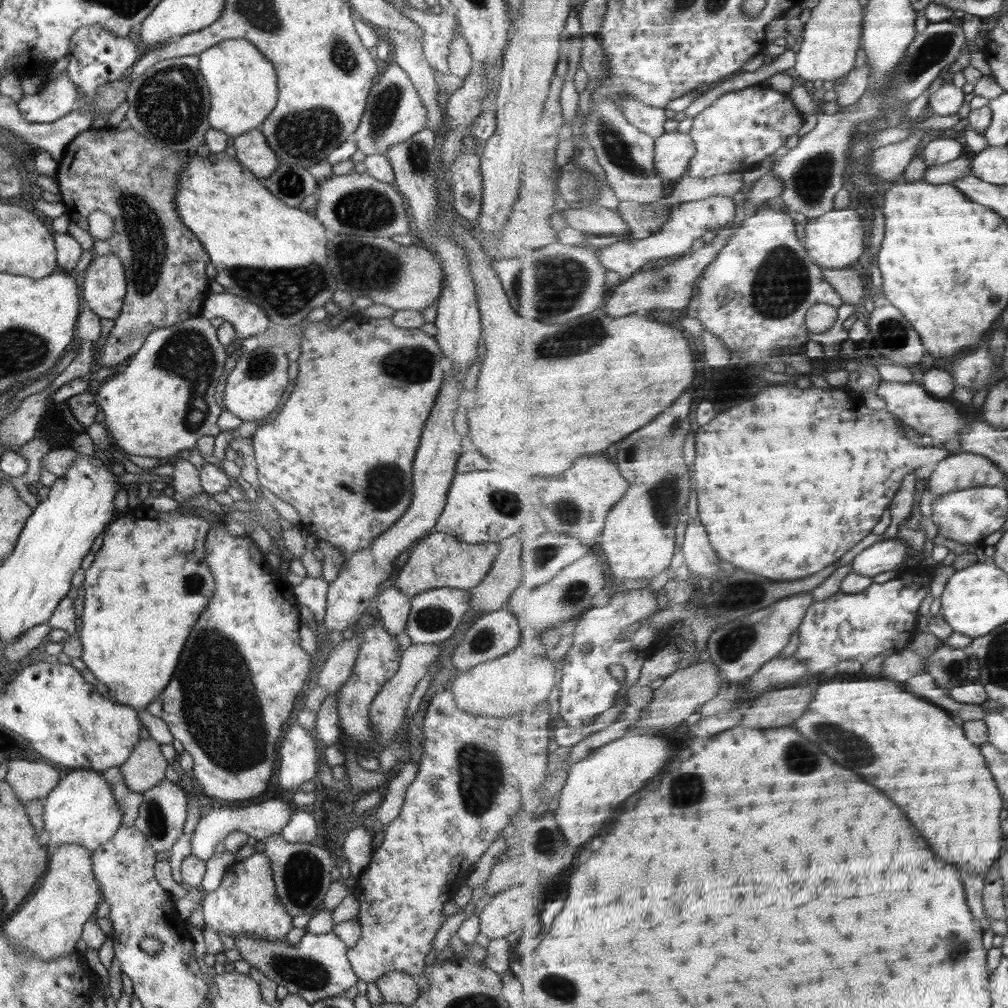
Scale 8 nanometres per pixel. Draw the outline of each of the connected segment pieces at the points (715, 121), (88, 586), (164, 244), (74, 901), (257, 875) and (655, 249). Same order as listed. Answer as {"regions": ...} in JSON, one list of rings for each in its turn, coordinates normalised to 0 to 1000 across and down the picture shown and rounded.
{"regions":[[[[754,83],[716,95],[688,121],[685,132],[690,139],[692,151],[683,172],[688,177],[704,177],[746,169],[748,163],[755,163],[772,149],[779,150],[782,137],[796,129],[800,116],[792,109],[784,92]]],[[[193,505],[157,508],[151,520],[149,514],[131,508],[118,513],[104,524],[103,540],[85,565],[83,601],[76,622],[82,643],[80,654],[107,683],[109,693],[136,705],[145,703],[163,686],[190,621],[212,592],[212,575],[203,556],[204,529],[212,519],[193,510]]],[[[103,125],[101,127],[87,127],[83,131],[79,131],[69,144],[64,149],[62,159],[59,161],[59,168],[57,169],[57,183],[59,184],[59,192],[62,195],[61,200],[65,205],[65,209],[69,214],[70,219],[74,219],[79,226],[87,228],[87,216],[91,210],[103,210],[111,216],[113,220],[113,230],[109,236],[105,238],[97,237],[95,242],[91,245],[93,253],[103,254],[104,252],[114,252],[121,261],[124,268],[124,275],[126,278],[126,289],[123,295],[123,302],[121,303],[119,312],[113,316],[113,323],[109,327],[105,340],[101,343],[101,347],[97,349],[94,347],[93,361],[101,362],[103,364],[111,364],[119,361],[122,357],[130,355],[140,343],[143,341],[145,334],[153,327],[158,325],[167,325],[171,322],[180,320],[182,317],[192,315],[197,313],[200,308],[201,300],[204,298],[205,291],[208,290],[208,278],[204,274],[203,266],[208,259],[206,251],[202,248],[200,241],[193,235],[193,232],[183,224],[179,213],[175,209],[174,192],[176,191],[176,183],[178,182],[178,173],[182,170],[183,154],[175,153],[167,148],[157,148],[151,144],[147,139],[143,138],[139,133],[135,132],[131,126],[125,129],[120,129],[117,126]]],[[[63,837],[52,842],[48,850],[47,862],[40,871],[40,881],[4,919],[4,927],[15,941],[32,943],[45,953],[75,942],[74,937],[80,931],[83,917],[93,909],[101,892],[88,843],[78,837]]],[[[256,842],[254,846],[240,855],[233,854],[230,859],[227,859],[218,879],[212,885],[206,885],[201,898],[203,920],[211,921],[216,926],[222,925],[224,929],[229,929],[231,932],[236,925],[249,925],[253,927],[252,930],[268,935],[283,933],[287,923],[291,920],[291,911],[284,905],[274,884],[269,853]]],[[[706,194],[698,198],[679,200],[668,204],[666,214],[661,223],[651,232],[638,237],[623,236],[613,239],[607,244],[594,248],[594,255],[599,264],[613,270],[617,279],[623,278],[628,272],[637,269],[640,264],[648,264],[655,256],[667,256],[665,260],[677,256],[687,250],[687,242],[702,230],[716,230],[730,216],[730,200],[726,194]]]]}

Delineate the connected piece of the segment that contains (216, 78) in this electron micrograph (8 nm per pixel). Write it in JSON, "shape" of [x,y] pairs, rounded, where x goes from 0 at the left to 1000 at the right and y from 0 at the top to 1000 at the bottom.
{"shape":[[[224,39],[205,48],[197,54],[197,68],[208,91],[207,124],[228,136],[258,127],[274,106],[276,79],[272,64],[246,40]]]}

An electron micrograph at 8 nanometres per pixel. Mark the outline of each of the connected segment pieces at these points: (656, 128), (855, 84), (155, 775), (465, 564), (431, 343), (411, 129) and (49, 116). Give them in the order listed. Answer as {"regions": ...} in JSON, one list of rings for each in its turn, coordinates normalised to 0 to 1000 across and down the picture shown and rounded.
{"regions":[[[[624,96],[623,107],[619,110],[619,114],[635,129],[649,135],[651,138],[662,132],[661,124],[664,118],[661,115],[661,107],[643,105],[637,99]]],[[[858,63],[838,77],[838,81],[828,85],[831,93],[829,101],[832,105],[847,105],[853,102],[853,99],[862,91],[863,77],[865,77],[866,65]]],[[[148,731],[147,733],[139,733],[131,743],[127,754],[118,761],[125,780],[134,787],[144,787],[164,773],[166,760],[166,754],[160,745],[160,738]]],[[[441,528],[427,529],[409,544],[405,558],[392,568],[388,579],[407,593],[429,583],[444,582],[466,586],[478,578],[497,547],[495,539],[464,540]]],[[[352,310],[348,314],[340,318],[337,323],[327,325],[323,319],[304,319],[299,335],[300,351],[296,355],[296,375],[292,389],[288,391],[284,403],[278,407],[274,417],[270,421],[264,420],[256,424],[250,433],[252,452],[255,462],[255,472],[259,482],[262,482],[276,494],[286,498],[298,511],[299,523],[303,530],[313,533],[315,536],[323,536],[337,548],[343,550],[359,547],[365,544],[370,536],[383,528],[405,506],[409,496],[409,458],[413,444],[417,440],[417,431],[421,425],[421,419],[431,403],[431,397],[436,390],[441,375],[437,364],[437,357],[441,355],[436,345],[432,334],[421,331],[417,325],[402,326],[393,323],[387,315],[368,315]]],[[[386,63],[377,75],[375,83],[371,83],[365,93],[365,101],[361,114],[351,131],[351,139],[354,148],[363,156],[371,153],[383,154],[385,147],[391,143],[401,143],[407,139],[413,131],[417,131],[425,120],[425,113],[415,91],[411,88],[409,81],[401,72],[401,68],[394,63]]],[[[64,70],[54,80],[45,78],[42,90],[38,91],[38,93],[24,94],[17,102],[17,107],[24,119],[44,123],[45,121],[54,121],[73,110],[77,102],[77,95],[79,95],[79,93],[77,93],[75,84],[69,80],[67,70]]]]}

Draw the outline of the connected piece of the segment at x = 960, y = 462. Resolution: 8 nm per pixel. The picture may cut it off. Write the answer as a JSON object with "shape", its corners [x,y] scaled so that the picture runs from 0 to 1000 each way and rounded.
{"shape":[[[950,448],[926,464],[921,483],[931,493],[960,484],[992,481],[998,475],[999,469],[982,452]]]}

